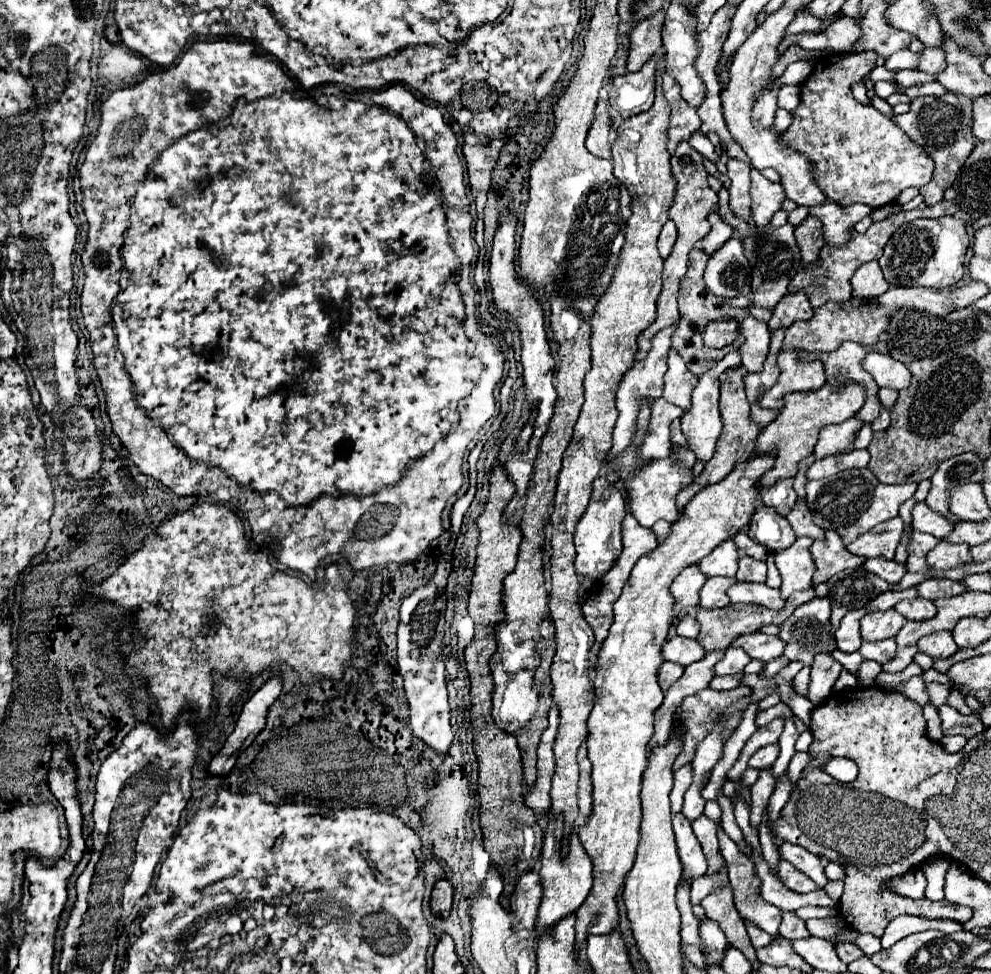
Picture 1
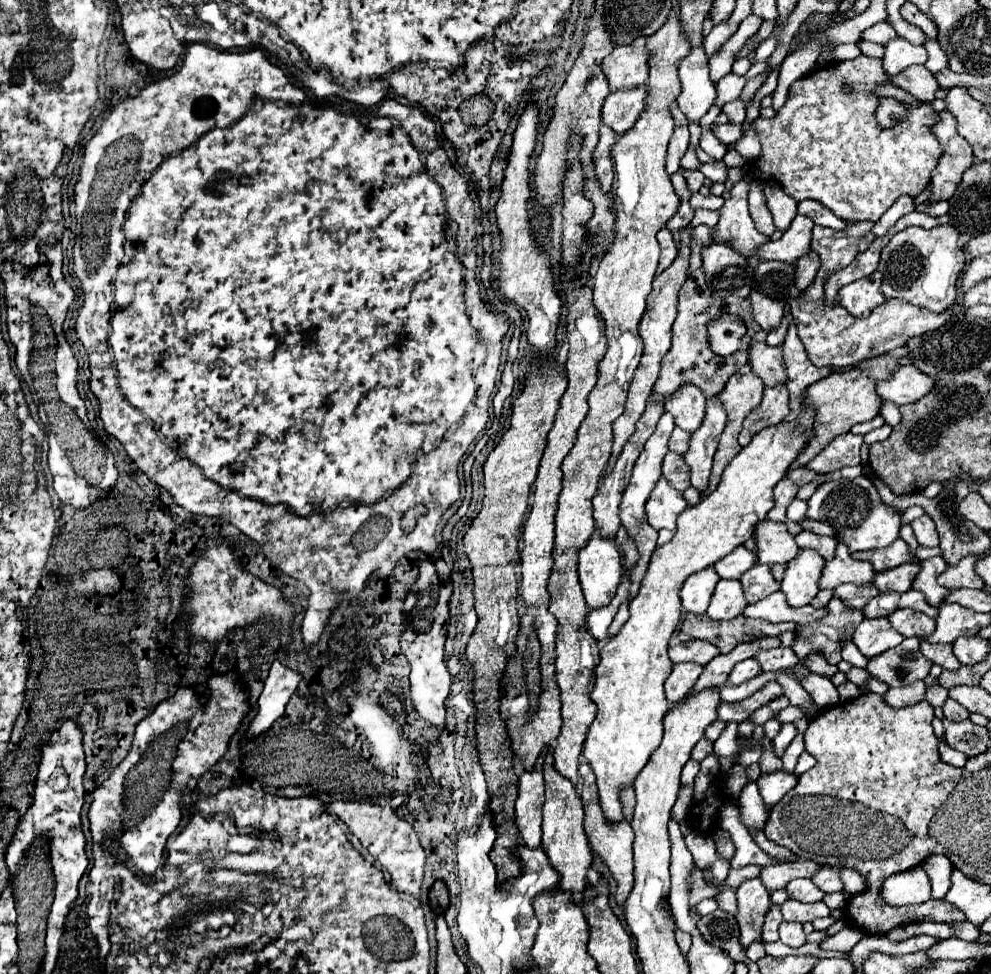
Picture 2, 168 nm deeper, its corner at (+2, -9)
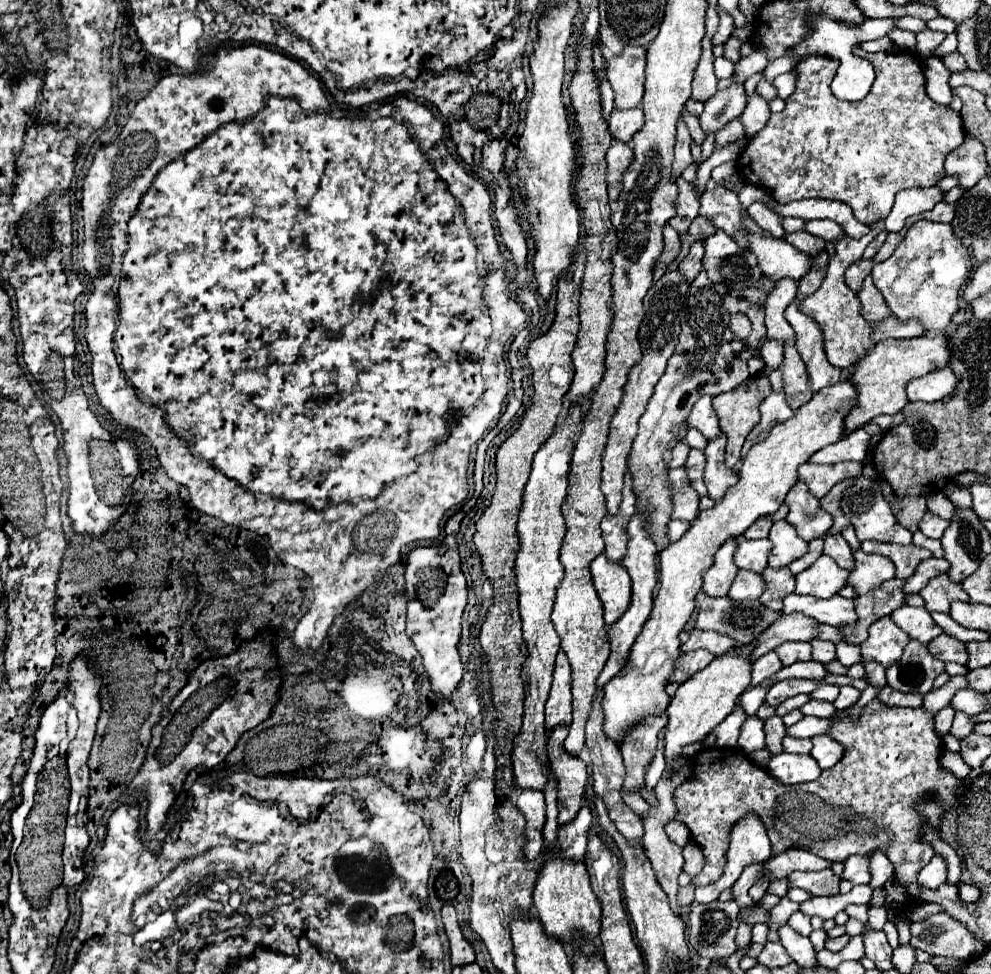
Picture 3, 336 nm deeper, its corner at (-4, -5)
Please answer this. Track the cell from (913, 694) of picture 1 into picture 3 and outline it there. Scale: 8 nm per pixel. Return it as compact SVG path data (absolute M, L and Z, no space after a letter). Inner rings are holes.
M950 705L943 708L936 714L935 729L940 736L944 736L950 731L954 715L955 711Z

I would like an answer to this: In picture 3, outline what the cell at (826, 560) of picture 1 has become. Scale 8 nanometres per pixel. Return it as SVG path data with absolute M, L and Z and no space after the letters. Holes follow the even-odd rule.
M853 550L855 568L849 572L847 586L853 586L857 594L877 588L881 582L895 576L895 566L889 558L879 554L865 554L863 550Z

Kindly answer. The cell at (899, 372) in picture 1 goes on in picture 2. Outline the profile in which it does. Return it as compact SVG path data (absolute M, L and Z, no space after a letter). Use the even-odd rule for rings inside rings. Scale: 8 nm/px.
M907 364L897 368L897 372L889 380L879 382L877 392L883 400L891 400L897 406L903 406L903 404L917 402L919 398L927 396L933 388L935 388L935 380L931 376Z

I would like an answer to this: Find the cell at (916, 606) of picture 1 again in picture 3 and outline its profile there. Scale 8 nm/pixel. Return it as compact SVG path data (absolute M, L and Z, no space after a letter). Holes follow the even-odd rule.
M901 606L897 610L893 610L891 614L893 622L909 634L909 638L917 638L919 642L931 642L933 638L937 638L943 630L933 622L931 614L927 612L925 606L921 608L913 608L913 606Z

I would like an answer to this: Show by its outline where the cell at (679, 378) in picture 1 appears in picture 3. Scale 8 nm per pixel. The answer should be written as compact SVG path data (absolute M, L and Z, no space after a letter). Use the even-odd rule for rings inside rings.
M703 396L695 402L695 406L691 408L691 414L687 418L687 424L697 428L705 438L715 438L721 432L717 414L711 406L711 396Z

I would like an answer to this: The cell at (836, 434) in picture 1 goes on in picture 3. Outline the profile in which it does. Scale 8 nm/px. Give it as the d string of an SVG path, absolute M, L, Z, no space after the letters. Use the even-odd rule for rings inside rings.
M859 428L849 436L843 436L839 442L821 448L819 452L815 452L809 462L817 462L817 464L833 464L833 462L845 462L845 460L865 460L867 448L869 448L869 434Z

